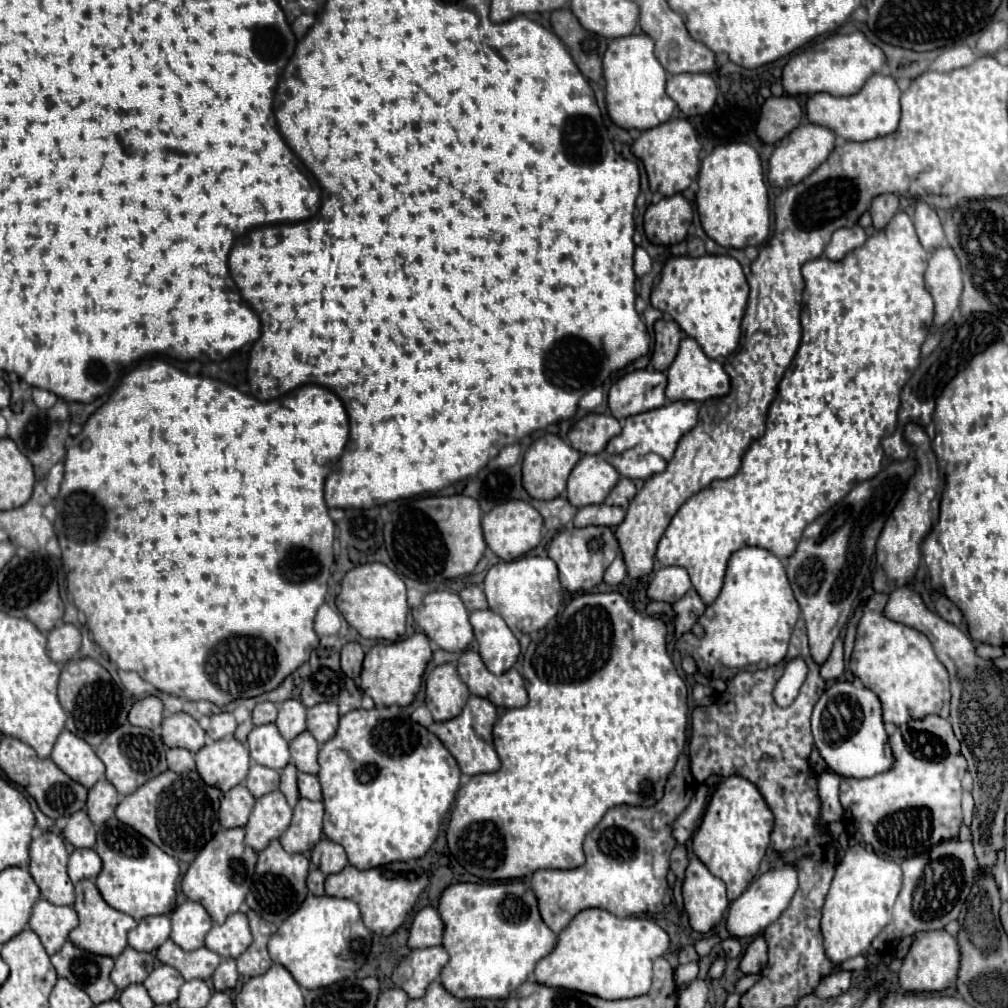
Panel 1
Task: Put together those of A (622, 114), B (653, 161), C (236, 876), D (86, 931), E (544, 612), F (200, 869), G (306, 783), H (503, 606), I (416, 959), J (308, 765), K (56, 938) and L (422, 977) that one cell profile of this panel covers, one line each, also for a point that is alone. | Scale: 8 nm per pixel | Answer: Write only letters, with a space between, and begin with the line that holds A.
A
B
C F
D
E H
G
I L
J
K

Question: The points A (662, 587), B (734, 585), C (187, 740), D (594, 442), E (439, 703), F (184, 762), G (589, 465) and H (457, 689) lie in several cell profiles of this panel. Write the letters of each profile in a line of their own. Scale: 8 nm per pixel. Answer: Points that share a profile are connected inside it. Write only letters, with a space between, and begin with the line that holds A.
A
B
C
D
E H
F
G

